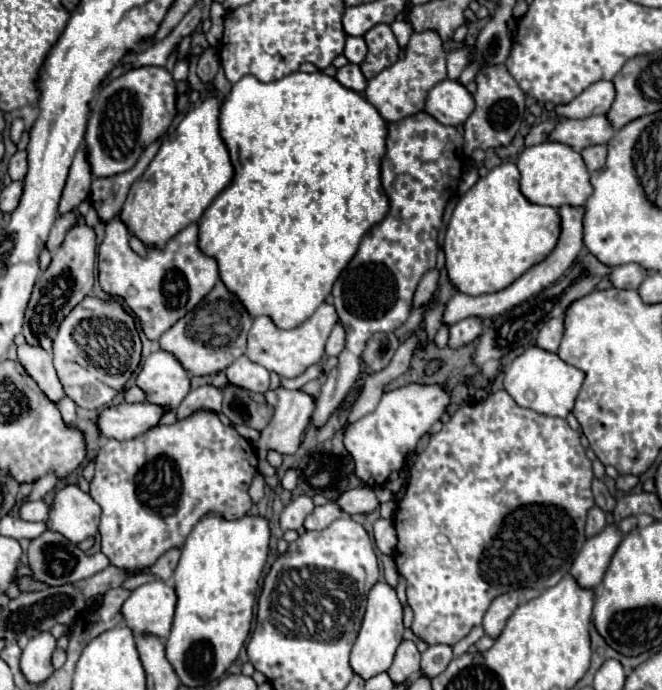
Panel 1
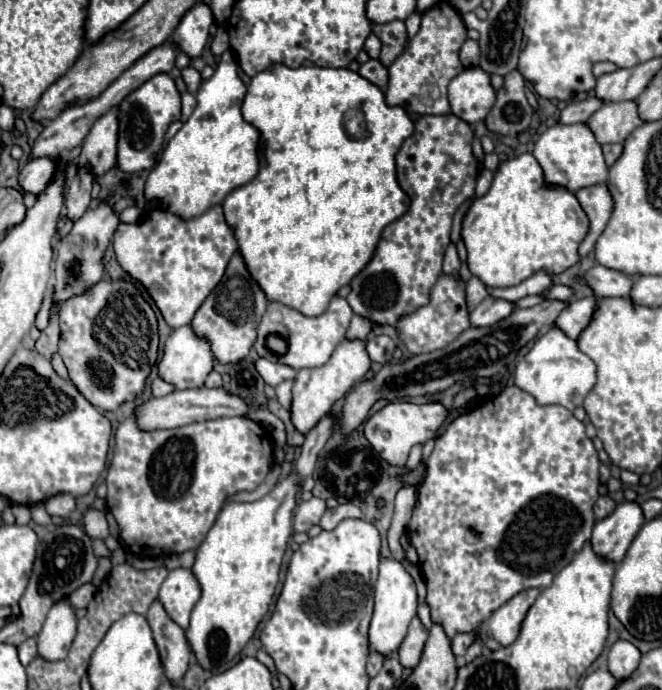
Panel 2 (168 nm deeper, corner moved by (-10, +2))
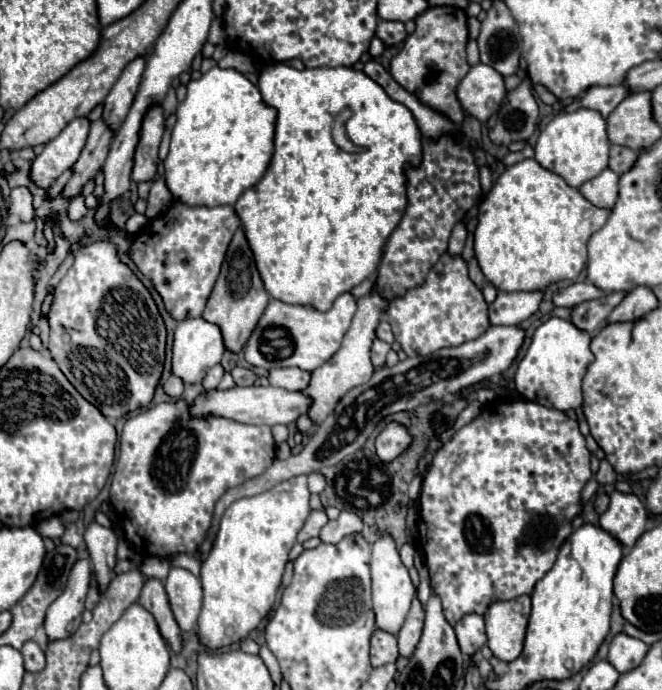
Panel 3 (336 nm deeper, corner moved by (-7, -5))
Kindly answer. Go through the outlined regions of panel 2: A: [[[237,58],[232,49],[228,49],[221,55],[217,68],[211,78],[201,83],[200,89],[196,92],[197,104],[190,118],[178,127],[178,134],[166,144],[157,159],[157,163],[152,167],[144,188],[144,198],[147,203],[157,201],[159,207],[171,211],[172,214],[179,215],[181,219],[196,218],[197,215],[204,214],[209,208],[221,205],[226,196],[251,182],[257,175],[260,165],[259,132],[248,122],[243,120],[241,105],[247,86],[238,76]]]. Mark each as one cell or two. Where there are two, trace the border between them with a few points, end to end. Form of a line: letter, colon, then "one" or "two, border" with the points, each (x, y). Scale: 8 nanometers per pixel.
A: one

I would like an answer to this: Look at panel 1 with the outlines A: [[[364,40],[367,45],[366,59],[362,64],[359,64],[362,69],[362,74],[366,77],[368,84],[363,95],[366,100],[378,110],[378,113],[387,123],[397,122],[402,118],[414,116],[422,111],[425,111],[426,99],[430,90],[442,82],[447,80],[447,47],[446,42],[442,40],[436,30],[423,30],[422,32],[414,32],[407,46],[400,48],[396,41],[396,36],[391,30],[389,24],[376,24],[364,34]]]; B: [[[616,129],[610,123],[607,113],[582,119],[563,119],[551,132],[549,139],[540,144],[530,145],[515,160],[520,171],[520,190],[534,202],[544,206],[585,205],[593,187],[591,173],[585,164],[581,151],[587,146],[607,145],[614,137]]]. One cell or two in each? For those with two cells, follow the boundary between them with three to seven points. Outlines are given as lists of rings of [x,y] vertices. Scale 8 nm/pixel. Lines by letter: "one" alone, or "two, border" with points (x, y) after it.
A: two, border (402, 49), (397, 60), (384, 67), (368, 81)
B: two, border (548, 139), (561, 140), (580, 152)

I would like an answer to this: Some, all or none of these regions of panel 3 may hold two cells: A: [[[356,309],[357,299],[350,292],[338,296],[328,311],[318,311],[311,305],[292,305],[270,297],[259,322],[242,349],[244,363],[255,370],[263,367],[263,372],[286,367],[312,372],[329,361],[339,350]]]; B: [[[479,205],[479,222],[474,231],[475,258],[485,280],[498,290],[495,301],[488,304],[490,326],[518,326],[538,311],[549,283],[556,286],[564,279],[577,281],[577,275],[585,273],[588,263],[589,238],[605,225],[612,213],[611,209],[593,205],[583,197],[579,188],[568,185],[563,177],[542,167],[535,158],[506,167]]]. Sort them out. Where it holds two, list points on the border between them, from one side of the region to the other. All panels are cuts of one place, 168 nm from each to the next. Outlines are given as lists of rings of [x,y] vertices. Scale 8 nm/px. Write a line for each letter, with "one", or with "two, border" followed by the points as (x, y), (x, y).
A: one
B: two, border (498, 291), (528, 291), (535, 289), (543, 289), (545, 291)

